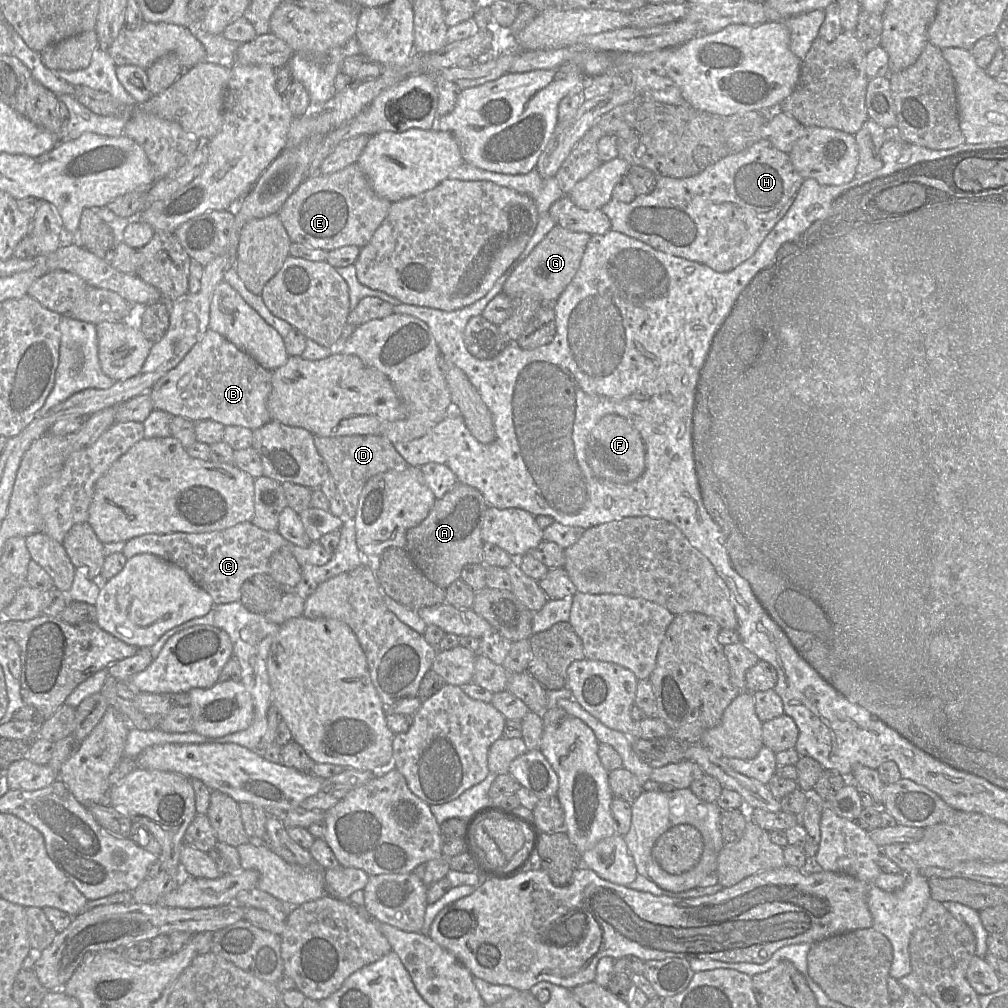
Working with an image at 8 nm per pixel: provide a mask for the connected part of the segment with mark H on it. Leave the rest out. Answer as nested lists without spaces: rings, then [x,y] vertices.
[[[762,139],[739,153],[730,154],[718,160],[694,176],[686,178],[664,176],[657,177],[656,186],[649,194],[637,195],[630,203],[624,203],[615,199],[611,199],[601,208],[601,210],[609,217],[611,222],[611,230],[640,240],[655,250],[690,261],[702,263],[717,272],[727,272],[734,269],[755,252],[755,250],[772,230],[775,224],[785,215],[793,200],[795,199],[795,196],[803,180],[804,179],[801,177],[801,175],[799,175],[798,172],[794,169],[789,155],[776,149],[768,139]]]

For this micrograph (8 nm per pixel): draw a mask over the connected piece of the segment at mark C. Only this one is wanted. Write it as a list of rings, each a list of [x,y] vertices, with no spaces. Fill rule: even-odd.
[[[250,521],[211,532],[145,534],[126,541],[122,553],[127,559],[137,554],[150,553],[176,564],[212,596],[215,605],[219,605],[240,601],[242,584],[256,574],[268,574],[270,557],[282,547],[287,547],[301,566],[322,566],[328,563],[333,554],[320,542],[300,547],[277,531],[263,530]]]

